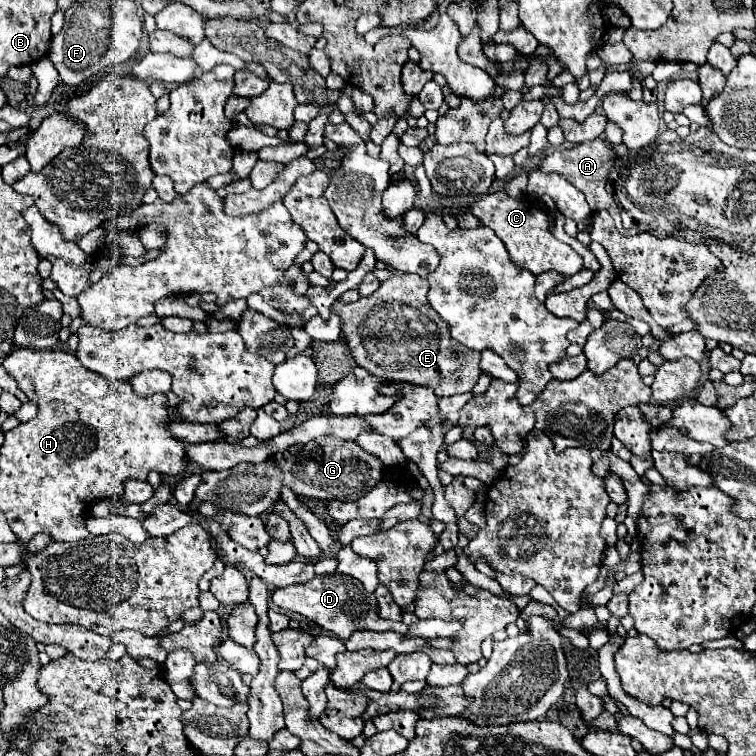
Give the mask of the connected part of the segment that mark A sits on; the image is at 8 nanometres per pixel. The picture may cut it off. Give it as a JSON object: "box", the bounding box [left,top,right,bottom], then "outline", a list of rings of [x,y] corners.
{"box":[542,140,630,234],"outline":[[[594,140],[594,142],[580,142],[580,144],[574,144],[572,148],[562,148],[562,150],[556,150],[552,154],[548,154],[542,162],[542,170],[544,172],[558,172],[562,174],[576,190],[580,190],[584,196],[586,196],[586,202],[588,206],[596,212],[596,210],[608,210],[610,216],[616,220],[618,224],[618,230],[622,234],[630,234],[630,232],[624,232],[624,228],[620,226],[620,212],[618,212],[618,206],[614,202],[614,198],[606,192],[606,178],[610,174],[610,146],[608,142],[604,140]]]}

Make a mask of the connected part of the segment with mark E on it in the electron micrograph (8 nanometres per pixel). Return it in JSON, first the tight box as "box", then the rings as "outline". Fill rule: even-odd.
{"box":[332,274,480,398],"outline":[[[394,274],[390,280],[382,282],[378,292],[374,292],[372,296],[360,298],[354,304],[342,304],[338,300],[338,304],[334,304],[334,308],[332,308],[332,312],[342,318],[342,332],[348,340],[348,348],[352,350],[354,360],[358,362],[358,366],[366,368],[370,374],[432,388],[438,398],[470,392],[480,376],[480,368],[478,368],[480,352],[468,350],[466,346],[458,344],[450,336],[444,320],[430,308],[428,300],[426,300],[426,292],[428,292],[426,278],[422,278],[418,274]]]}

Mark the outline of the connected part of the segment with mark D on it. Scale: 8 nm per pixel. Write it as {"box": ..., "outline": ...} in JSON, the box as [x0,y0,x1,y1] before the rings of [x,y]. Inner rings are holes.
{"box":[272,574,408,640],"outline":[[[342,574],[316,576],[314,580],[310,580],[310,584],[294,584],[290,588],[274,590],[272,600],[276,606],[298,612],[306,620],[316,622],[318,626],[334,632],[342,640],[346,640],[346,636],[350,636],[350,632],[356,632],[358,628],[370,628],[378,632],[394,630],[398,634],[408,632],[408,626],[404,622],[382,620],[378,616],[376,596],[372,592],[366,592],[366,588],[362,588],[362,584],[358,584],[358,580],[354,580],[352,576],[342,576]]]}

